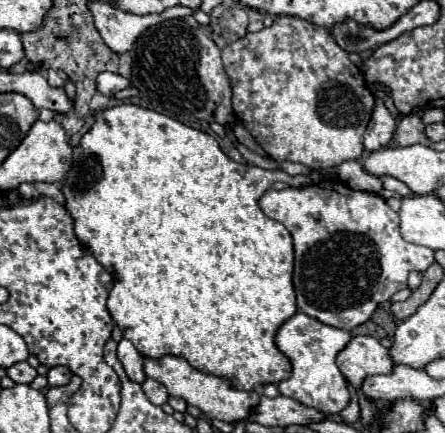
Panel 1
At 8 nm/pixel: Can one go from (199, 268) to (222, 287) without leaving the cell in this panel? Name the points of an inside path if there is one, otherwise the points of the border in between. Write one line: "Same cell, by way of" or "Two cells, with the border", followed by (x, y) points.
Same cell, by way of (218, 280)

